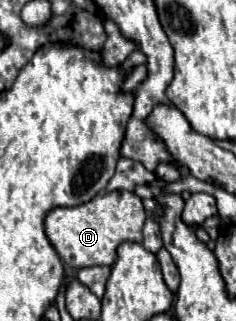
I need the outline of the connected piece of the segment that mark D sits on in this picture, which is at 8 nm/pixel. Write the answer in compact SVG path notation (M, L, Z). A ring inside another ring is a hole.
M105 192L75 208L55 208L45 218L45 234L51 246L61 256L67 270L81 270L87 266L111 266L117 260L117 248L123 242L141 242L145 208L141 198L133 192Z

